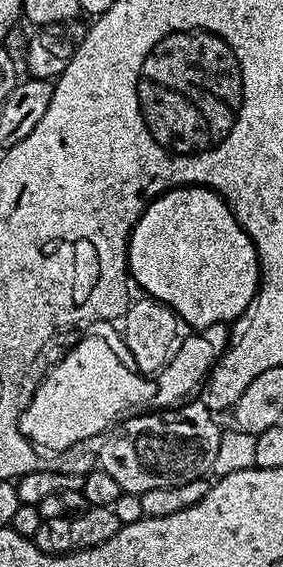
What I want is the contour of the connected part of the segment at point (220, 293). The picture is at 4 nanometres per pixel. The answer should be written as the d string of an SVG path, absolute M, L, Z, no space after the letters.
M191 185L189 187L171 188L162 196L155 199L155 205L150 208L150 212L144 213L142 218L138 219L131 231L130 241L127 246L127 264L129 274L132 276L133 282L137 284L143 292L146 292L156 301L166 301L171 310L188 325L190 329L199 331L204 328L211 327L216 323L230 323L231 320L242 316L249 310L250 305L254 302L257 295L260 276L258 273L258 253L254 247L254 243L247 237L247 233L239 225L238 219L235 218L234 212L225 203L217 192L207 187Z

